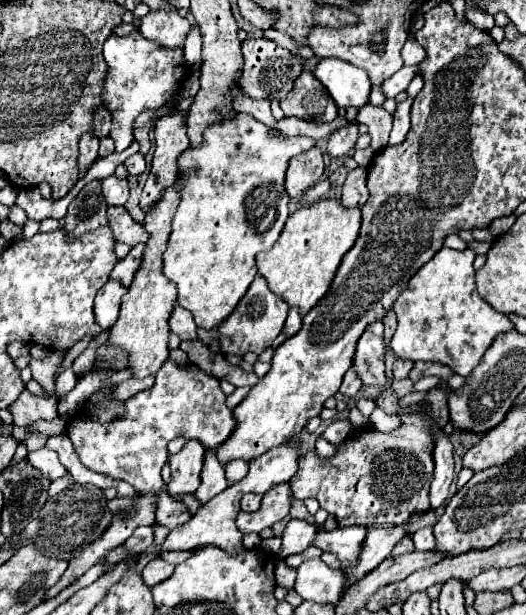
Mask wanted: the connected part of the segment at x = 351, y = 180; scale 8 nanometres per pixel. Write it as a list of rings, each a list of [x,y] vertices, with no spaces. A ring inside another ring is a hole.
[[[358,166],[348,173],[342,187],[341,203],[344,207],[362,207],[368,201],[369,192],[366,187],[366,178],[366,167]]]

